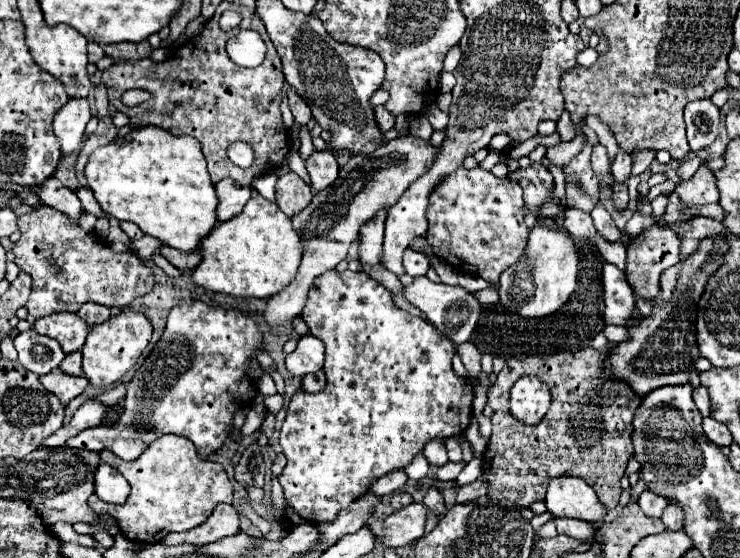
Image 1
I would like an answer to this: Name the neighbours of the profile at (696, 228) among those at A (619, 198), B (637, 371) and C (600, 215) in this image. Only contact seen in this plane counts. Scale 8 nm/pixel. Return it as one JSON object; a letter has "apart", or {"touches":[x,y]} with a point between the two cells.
{"A":"apart","B":{"touches":[700,244]},"C":"apart"}

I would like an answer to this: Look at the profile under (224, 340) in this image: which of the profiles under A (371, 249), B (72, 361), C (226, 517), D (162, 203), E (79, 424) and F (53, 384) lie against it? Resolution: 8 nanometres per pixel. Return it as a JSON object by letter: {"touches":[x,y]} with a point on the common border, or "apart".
{"A":"apart","B":"apart","C":"apart","D":"apart","E":{"touches":[81,431]},"F":"apart"}

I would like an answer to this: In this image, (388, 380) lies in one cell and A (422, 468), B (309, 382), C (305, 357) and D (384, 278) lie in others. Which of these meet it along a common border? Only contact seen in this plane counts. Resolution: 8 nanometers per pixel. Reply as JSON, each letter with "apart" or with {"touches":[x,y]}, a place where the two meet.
{"A":{"touches":[412,459]},"B":{"touches":[322,388]},"C":{"touches":[323,346]},"D":{"touches":[377,281]}}

